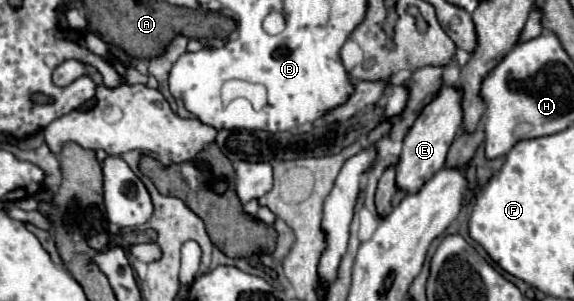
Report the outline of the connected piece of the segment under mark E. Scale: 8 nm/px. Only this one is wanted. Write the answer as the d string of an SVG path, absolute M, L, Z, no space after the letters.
M443 86L439 96L419 114L419 118L415 120L415 124L411 126L411 130L403 140L403 150L395 168L397 190L403 190L405 194L415 194L435 172L443 168L447 150L455 140L455 134L461 128L461 120L463 120L463 110L459 110L459 98L461 98L459 90L451 86Z

